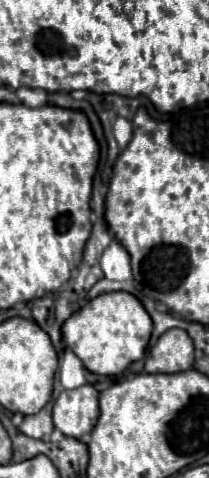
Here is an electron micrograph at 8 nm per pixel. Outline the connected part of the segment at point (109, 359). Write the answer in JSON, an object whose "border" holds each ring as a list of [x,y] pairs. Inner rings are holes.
{"border":[[[111,292],[97,296],[79,312],[71,314],[61,328],[61,336],[63,344],[73,350],[73,354],[89,372],[101,376],[117,376],[131,362],[137,362],[145,356],[151,330],[153,322],[135,296],[127,292]]]}

